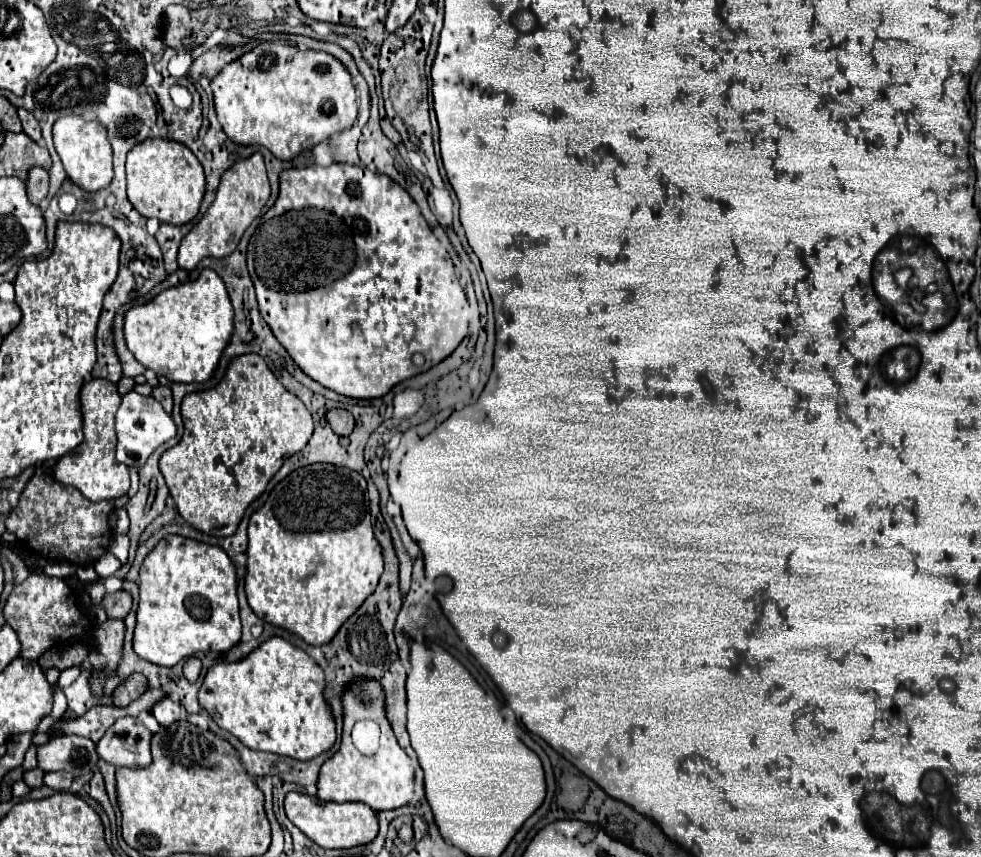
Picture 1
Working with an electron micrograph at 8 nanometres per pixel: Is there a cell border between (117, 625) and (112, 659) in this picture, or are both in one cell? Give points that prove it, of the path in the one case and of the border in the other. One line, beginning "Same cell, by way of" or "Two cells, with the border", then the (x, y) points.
Same cell, by way of (110, 631)

